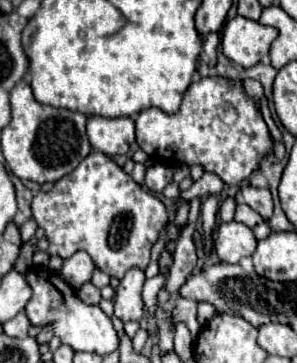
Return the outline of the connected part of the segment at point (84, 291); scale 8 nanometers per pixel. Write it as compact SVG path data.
M86 281L86 283L80 285L80 287L76 287L74 291L76 291L78 299L80 299L82 303L86 303L86 305L96 305L96 303L100 301L100 289L94 287L90 281Z

